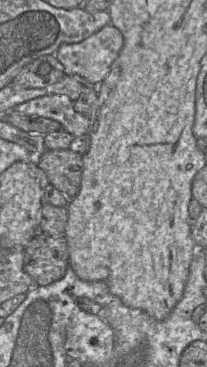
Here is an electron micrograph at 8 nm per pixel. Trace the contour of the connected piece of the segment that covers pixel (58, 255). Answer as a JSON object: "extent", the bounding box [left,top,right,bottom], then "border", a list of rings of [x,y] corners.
{"extent":[23,230,69,286],"border":[[[39,230],[24,249],[23,268],[35,285],[46,286],[64,277],[69,252],[64,237],[51,237]]]}

